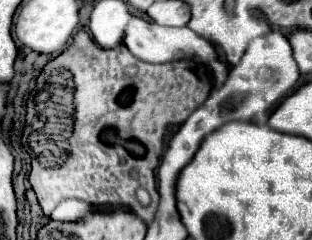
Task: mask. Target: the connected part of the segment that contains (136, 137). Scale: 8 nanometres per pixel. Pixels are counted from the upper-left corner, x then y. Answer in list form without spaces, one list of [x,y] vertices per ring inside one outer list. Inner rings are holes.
[[[84,30],[76,32],[72,44],[62,52],[62,64],[74,76],[74,132],[72,132],[72,150],[68,160],[60,168],[38,168],[38,162],[32,162],[28,182],[38,196],[42,212],[48,216],[62,198],[78,198],[94,206],[122,206],[142,218],[144,224],[152,224],[158,210],[158,190],[156,190],[156,166],[160,164],[164,136],[170,126],[182,124],[188,114],[192,114],[208,98],[212,82],[208,70],[202,64],[190,60],[178,60],[170,64],[148,64],[134,58],[124,46],[104,50],[100,48]],[[146,188],[152,196],[150,206],[142,206],[136,200],[136,190]]]

